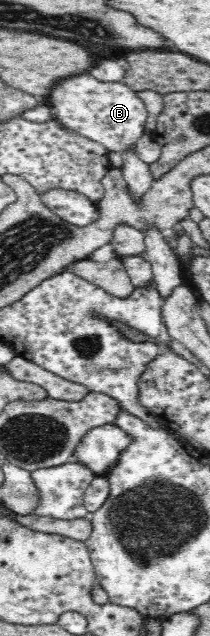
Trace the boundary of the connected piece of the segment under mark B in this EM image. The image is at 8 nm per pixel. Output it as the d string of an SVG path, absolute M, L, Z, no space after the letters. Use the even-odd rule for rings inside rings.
M89 72L62 78L44 102L51 108L56 122L116 153L135 149L148 119L144 100L126 83L100 81Z

